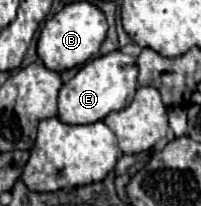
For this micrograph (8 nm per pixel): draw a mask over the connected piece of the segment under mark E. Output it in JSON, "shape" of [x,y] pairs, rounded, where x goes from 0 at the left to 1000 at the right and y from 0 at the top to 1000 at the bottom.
{"shape":[[[567,243],[547,262],[428,301],[388,340],[388,359],[299,427],[289,573],[328,602],[458,602],[517,583],[547,544],[607,534],[657,495],[667,447],[687,427],[677,369],[687,369],[677,282],[597,243]]]}

